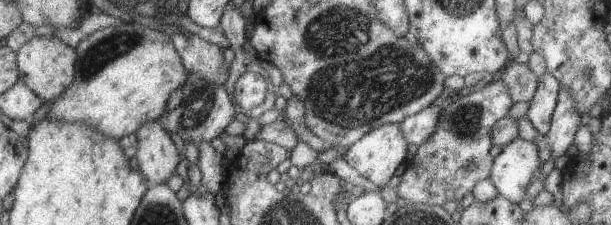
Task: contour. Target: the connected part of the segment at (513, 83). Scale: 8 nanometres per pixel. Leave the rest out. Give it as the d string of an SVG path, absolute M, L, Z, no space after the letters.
M512 60L502 69L500 78L506 84L511 99L516 102L532 100L536 92L539 78L526 63L517 63Z

